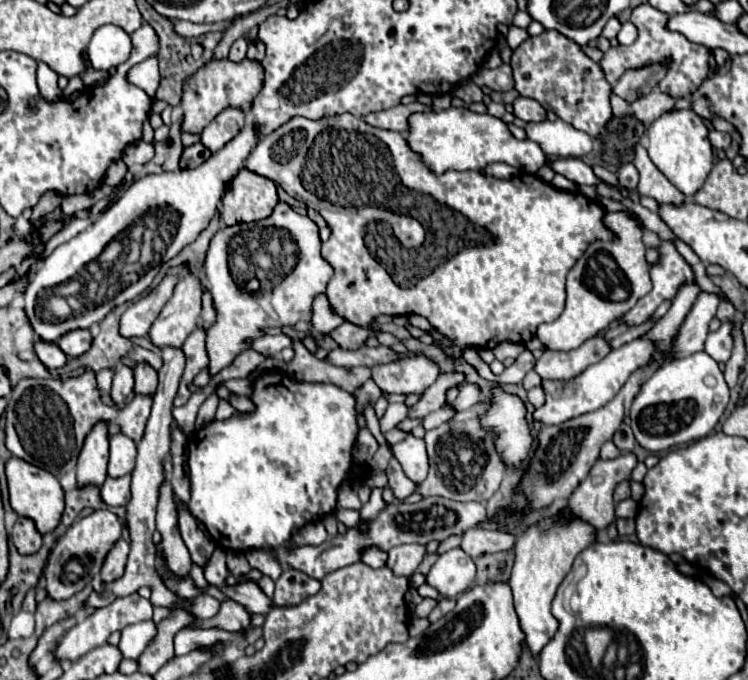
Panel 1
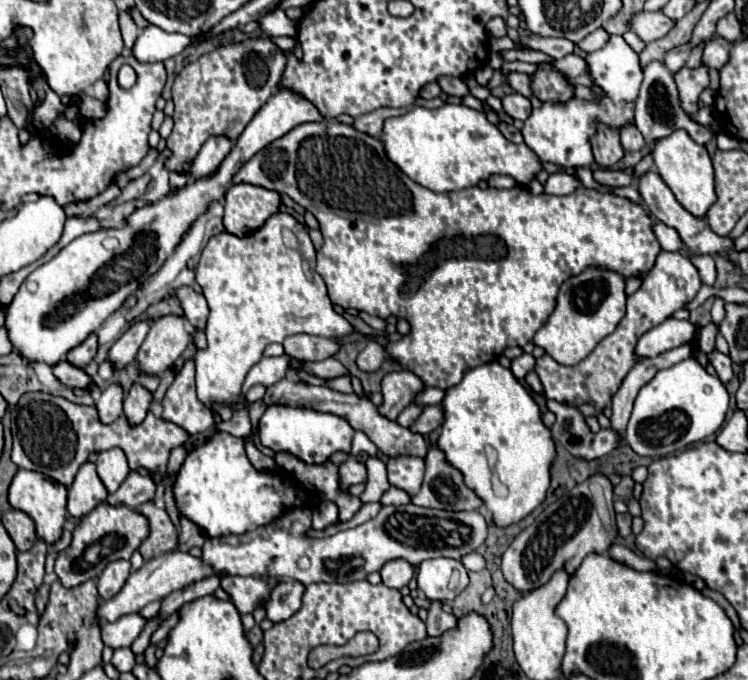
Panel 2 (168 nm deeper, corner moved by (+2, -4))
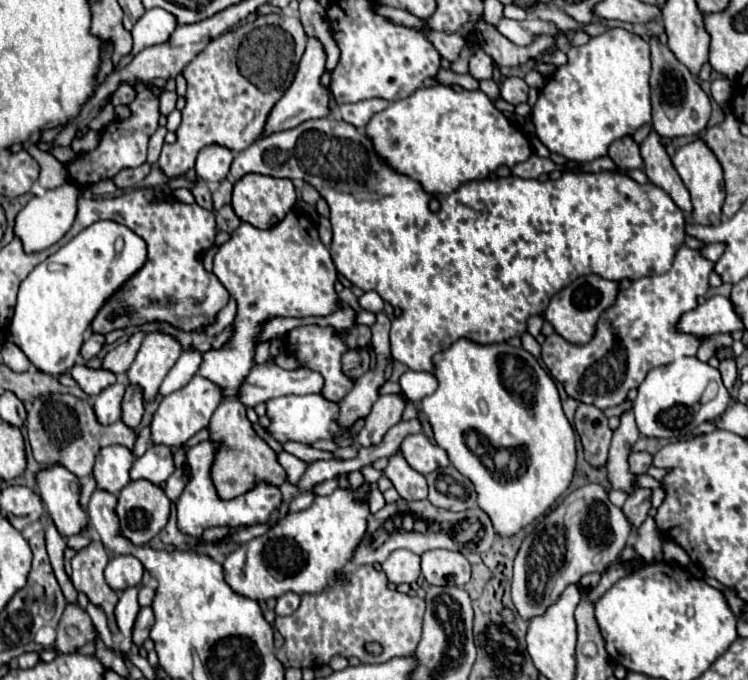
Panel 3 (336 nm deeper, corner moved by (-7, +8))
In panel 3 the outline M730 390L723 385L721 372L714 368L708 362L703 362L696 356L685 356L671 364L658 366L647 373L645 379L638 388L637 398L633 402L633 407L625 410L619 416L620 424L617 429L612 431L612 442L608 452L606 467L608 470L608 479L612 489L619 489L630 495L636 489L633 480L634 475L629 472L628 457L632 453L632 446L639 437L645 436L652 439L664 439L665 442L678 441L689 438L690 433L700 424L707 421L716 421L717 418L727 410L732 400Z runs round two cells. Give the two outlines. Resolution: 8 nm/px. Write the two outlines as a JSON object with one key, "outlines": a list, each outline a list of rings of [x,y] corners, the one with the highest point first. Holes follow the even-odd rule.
{"outlines":[[[[685,356],[671,364],[658,366],[647,373],[638,388],[637,398],[633,402],[633,412],[638,431],[642,436],[652,439],[664,439],[665,442],[689,438],[690,433],[700,424],[716,421],[727,410],[732,400],[730,390],[723,385],[721,372],[708,362],[703,362],[696,356]]],[[[633,408],[619,416],[620,424],[612,431],[612,442],[606,467],[612,489],[619,489],[630,495],[636,489],[634,475],[629,472],[628,457],[637,439],[641,436],[637,428]]]]}

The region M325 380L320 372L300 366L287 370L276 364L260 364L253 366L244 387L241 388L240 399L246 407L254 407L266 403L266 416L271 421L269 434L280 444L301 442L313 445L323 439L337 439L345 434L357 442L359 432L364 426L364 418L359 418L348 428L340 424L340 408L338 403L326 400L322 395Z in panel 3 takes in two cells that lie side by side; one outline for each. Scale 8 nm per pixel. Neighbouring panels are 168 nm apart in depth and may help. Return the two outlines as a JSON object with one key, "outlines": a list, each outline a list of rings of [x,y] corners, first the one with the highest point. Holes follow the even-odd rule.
{"outlines":[[[[265,363],[253,366],[241,388],[240,399],[246,407],[254,407],[281,396],[322,395],[323,387],[325,380],[320,372],[304,366],[287,370]]],[[[287,395],[273,398],[266,402],[266,416],[271,421],[269,434],[280,444],[286,442],[301,442],[305,445],[313,445],[323,439],[337,439],[345,434],[357,442],[359,432],[364,426],[364,418],[359,418],[348,428],[342,428],[340,424],[340,408],[338,403],[326,400],[323,395]]]]}

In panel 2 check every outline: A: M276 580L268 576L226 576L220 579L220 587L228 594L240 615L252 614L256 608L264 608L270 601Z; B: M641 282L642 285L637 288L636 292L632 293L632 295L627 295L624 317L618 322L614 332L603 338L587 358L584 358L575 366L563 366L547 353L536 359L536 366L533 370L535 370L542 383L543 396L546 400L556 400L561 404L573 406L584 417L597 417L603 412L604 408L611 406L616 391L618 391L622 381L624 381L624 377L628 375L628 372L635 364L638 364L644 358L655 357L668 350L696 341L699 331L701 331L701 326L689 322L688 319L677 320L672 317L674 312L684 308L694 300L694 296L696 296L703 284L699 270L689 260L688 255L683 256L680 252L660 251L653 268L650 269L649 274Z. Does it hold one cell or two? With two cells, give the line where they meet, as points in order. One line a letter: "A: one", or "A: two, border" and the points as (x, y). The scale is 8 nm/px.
A: one
B: two, border (671, 317), (648, 329), (636, 341), (634, 350), (642, 358)

